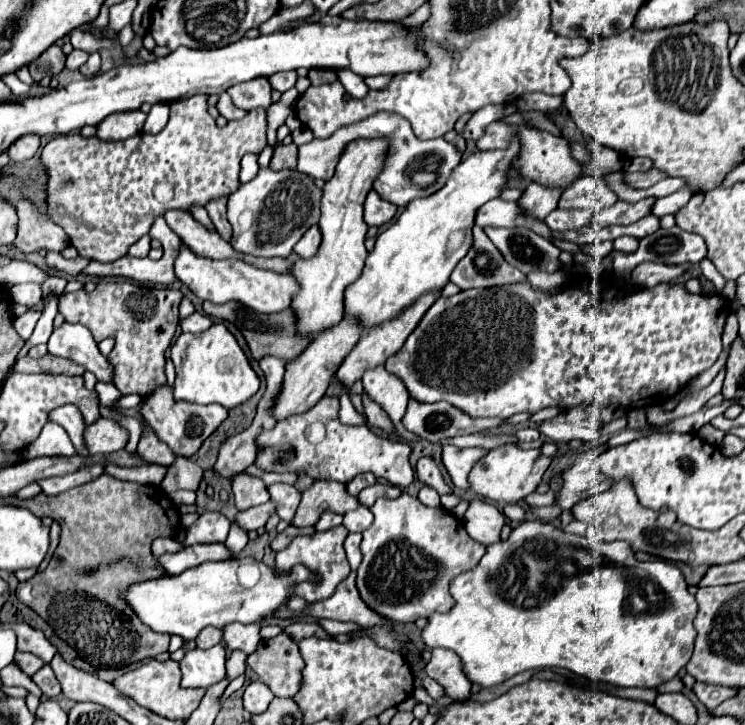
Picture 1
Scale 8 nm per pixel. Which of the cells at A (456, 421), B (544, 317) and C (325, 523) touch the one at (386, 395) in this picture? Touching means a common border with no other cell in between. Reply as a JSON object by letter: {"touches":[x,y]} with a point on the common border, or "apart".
{"A":{"touches":[403,424]},"B":{"touches":[400,379]},"C":"apart"}

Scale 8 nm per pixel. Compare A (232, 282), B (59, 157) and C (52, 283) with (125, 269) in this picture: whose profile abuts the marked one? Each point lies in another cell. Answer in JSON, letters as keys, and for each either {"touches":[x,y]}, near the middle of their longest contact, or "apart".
{"A":{"touches":[174,259]},"B":{"touches":[108,261]},"C":"apart"}

